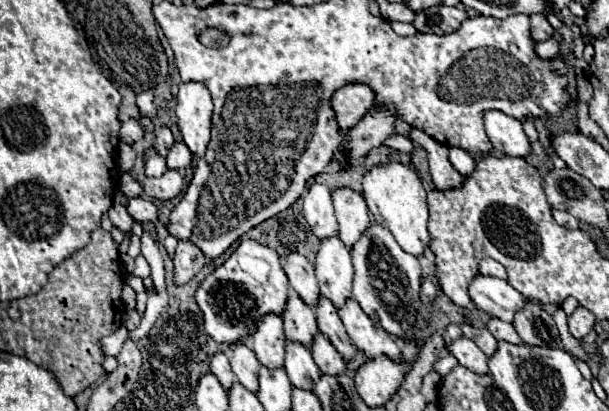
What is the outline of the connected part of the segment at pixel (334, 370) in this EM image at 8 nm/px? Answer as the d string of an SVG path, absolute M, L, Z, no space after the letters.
M318 334L314 338L314 344L312 344L312 356L314 356L314 362L318 364L318 368L322 370L322 374L330 374L330 376L338 376L346 370L346 362L342 360L342 356L334 350L334 346L330 346L330 342Z

